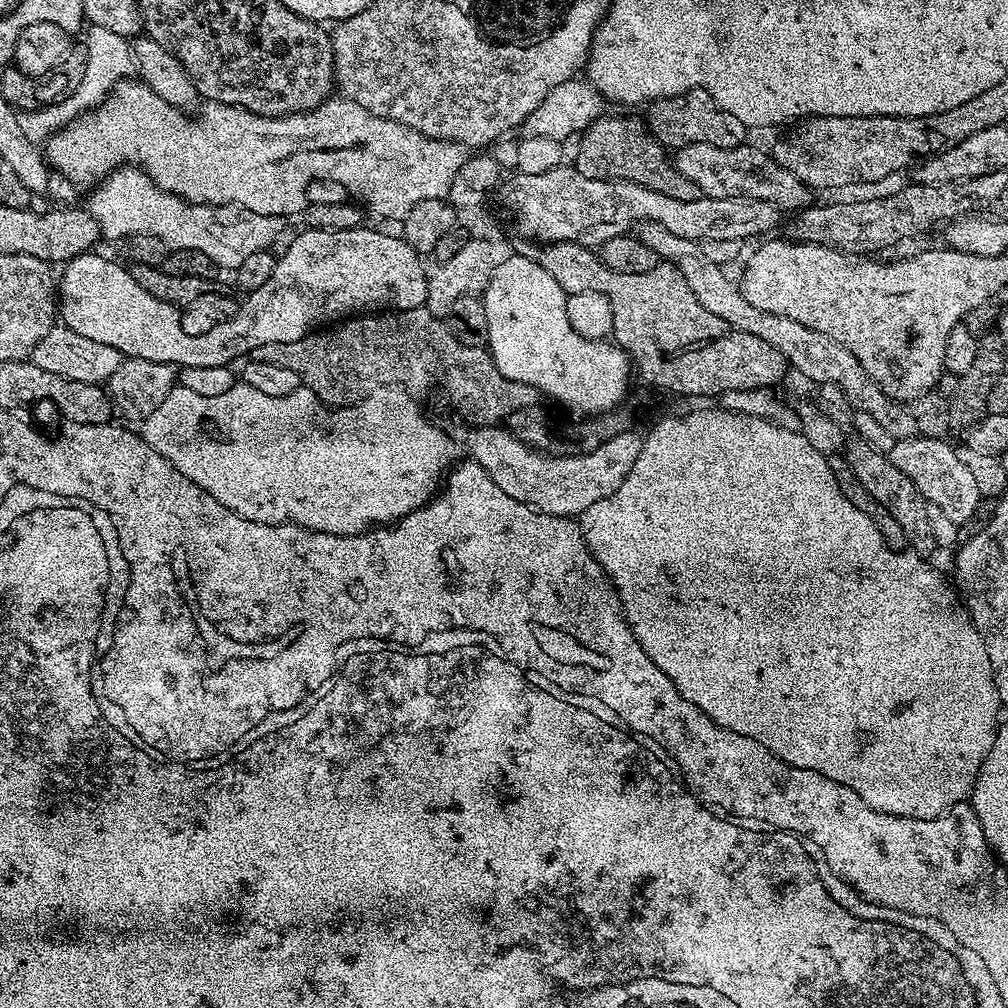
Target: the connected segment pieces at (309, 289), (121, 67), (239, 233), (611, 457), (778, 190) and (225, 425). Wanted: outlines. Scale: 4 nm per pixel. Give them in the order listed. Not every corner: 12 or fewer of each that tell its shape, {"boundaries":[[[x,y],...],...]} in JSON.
{"boundaries":[[[301,231],[206,334],[96,250],[63,327],[126,358],[231,365],[357,314],[425,307],[399,235]],[[102,26],[61,104],[19,113],[33,142],[47,141],[133,75],[132,46]],[[125,166],[91,189],[105,241],[154,234],[221,269],[271,249],[285,217],[192,204]],[[476,426],[468,456],[505,468],[551,516],[614,494],[644,441],[629,430],[547,456],[504,426]],[[694,142],[674,167],[710,198],[762,198],[781,210],[813,189],[765,149]],[[173,387],[142,421],[259,524],[356,536],[437,495],[456,448],[402,388]]]}

